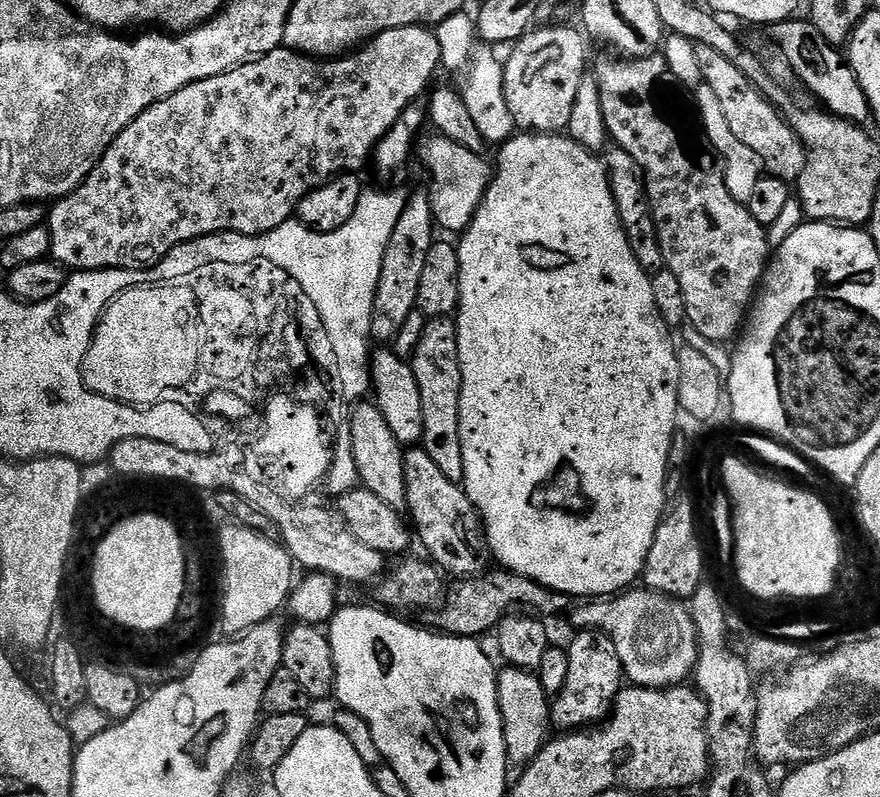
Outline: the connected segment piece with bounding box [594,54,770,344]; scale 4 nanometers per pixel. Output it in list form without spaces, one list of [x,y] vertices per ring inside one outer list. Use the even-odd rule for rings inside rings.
[[[616,54],[607,55],[597,62],[594,75],[602,94],[602,114],[606,117],[606,126],[611,143],[617,148],[626,150],[626,154],[630,154],[630,158],[634,158],[634,162],[638,162],[640,173],[644,175],[644,191],[654,214],[658,242],[662,246],[662,254],[664,255],[664,267],[678,278],[678,282],[682,286],[682,298],[686,298],[687,323],[692,324],[693,330],[702,339],[713,340],[714,343],[720,344],[723,340],[730,339],[732,335],[735,337],[741,331],[754,303],[754,297],[757,295],[764,278],[764,270],[770,263],[770,245],[767,231],[761,224],[754,222],[747,204],[739,204],[730,195],[730,190],[726,190],[723,163],[720,157],[716,155],[716,151],[713,150],[704,125],[700,122],[700,109],[696,107],[693,93],[689,89],[683,88],[678,82],[678,78],[674,78],[670,66],[666,66],[666,58],[662,54],[637,56],[635,58],[621,58]]]

